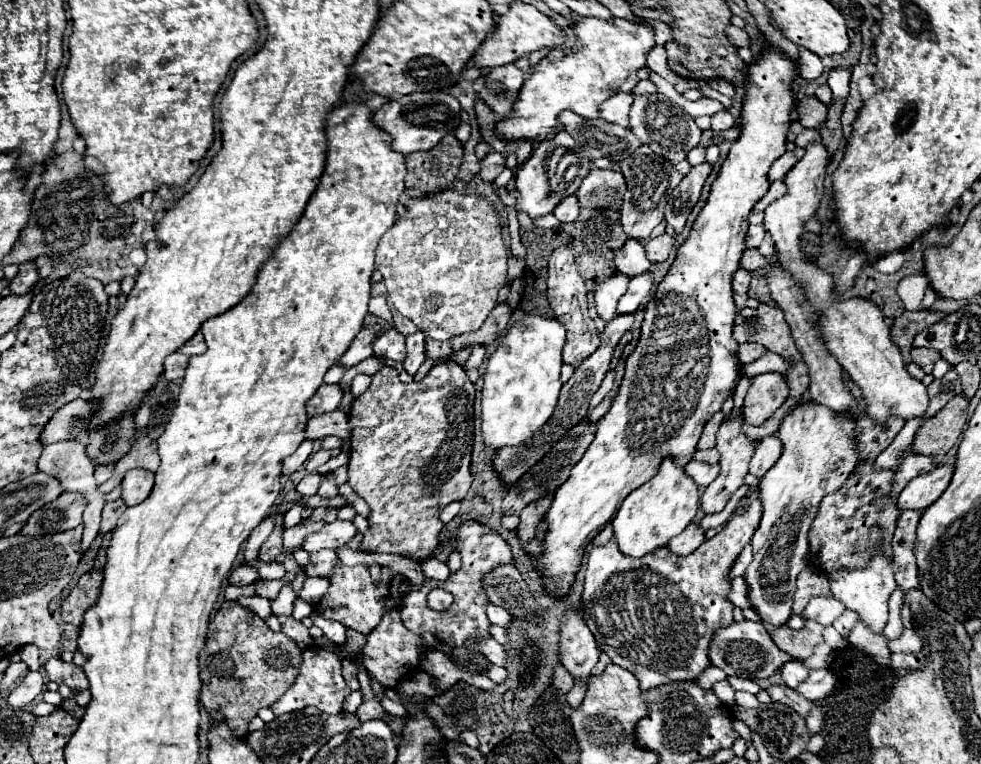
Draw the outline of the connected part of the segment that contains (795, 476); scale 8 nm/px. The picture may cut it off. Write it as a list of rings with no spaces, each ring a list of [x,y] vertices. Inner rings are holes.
[[[801,403],[801,405],[797,405],[785,419],[783,419],[783,423],[781,423],[781,427],[779,427],[779,441],[783,443],[783,453],[781,453],[781,457],[779,457],[779,461],[761,477],[761,483],[759,483],[759,501],[761,501],[761,509],[763,509],[763,515],[761,515],[761,523],[759,523],[759,527],[757,527],[757,531],[755,531],[755,535],[753,535],[753,539],[751,539],[751,547],[753,547],[753,561],[751,561],[751,565],[749,565],[749,569],[745,571],[745,583],[749,583],[749,603],[751,603],[751,607],[755,609],[755,613],[759,615],[759,619],[761,621],[765,621],[765,623],[769,623],[769,625],[775,625],[775,627],[779,627],[779,625],[785,625],[787,621],[789,621],[789,617],[791,617],[791,605],[793,605],[793,593],[795,593],[795,581],[797,581],[797,575],[809,565],[809,541],[807,541],[807,531],[809,531],[809,527],[811,527],[811,523],[813,523],[813,517],[817,515],[817,507],[819,507],[819,501],[827,495],[827,493],[833,493],[833,491],[837,491],[839,487],[841,487],[841,483],[845,483],[845,479],[849,477],[849,473],[853,471],[853,465],[857,463],[857,449],[855,449],[855,439],[853,439],[853,419],[851,417],[845,417],[845,415],[839,415],[839,413],[835,413],[835,411],[829,411],[827,407],[823,407],[823,405],[817,405],[817,403]]]

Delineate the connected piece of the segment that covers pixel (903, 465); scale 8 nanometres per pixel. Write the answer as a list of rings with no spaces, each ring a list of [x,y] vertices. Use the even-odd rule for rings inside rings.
[[[913,453],[913,455],[909,455],[909,457],[903,457],[903,459],[899,461],[897,471],[895,471],[891,497],[897,499],[899,493],[903,491],[903,487],[905,487],[911,479],[915,479],[915,477],[919,477],[919,475],[923,475],[923,473],[929,473],[931,469],[935,469],[935,463],[933,463],[933,459],[927,457],[927,455],[915,455],[915,453]]]

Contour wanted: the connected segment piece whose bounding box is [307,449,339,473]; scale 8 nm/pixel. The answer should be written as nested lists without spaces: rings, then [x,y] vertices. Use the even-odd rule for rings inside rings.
[[[321,449],[321,451],[317,451],[309,461],[307,461],[307,473],[313,473],[317,467],[321,467],[323,463],[327,463],[331,457],[335,457],[335,455],[339,455],[339,449],[333,449],[333,451],[325,451],[325,449]]]

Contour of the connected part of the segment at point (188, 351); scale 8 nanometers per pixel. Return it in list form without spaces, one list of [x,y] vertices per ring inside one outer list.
[[[197,331],[197,333],[195,333],[195,337],[193,337],[193,339],[189,339],[189,341],[187,341],[179,351],[191,357],[191,355],[201,355],[201,353],[205,353],[205,349],[207,349],[207,347],[205,347],[203,333],[201,333],[201,331]]]

